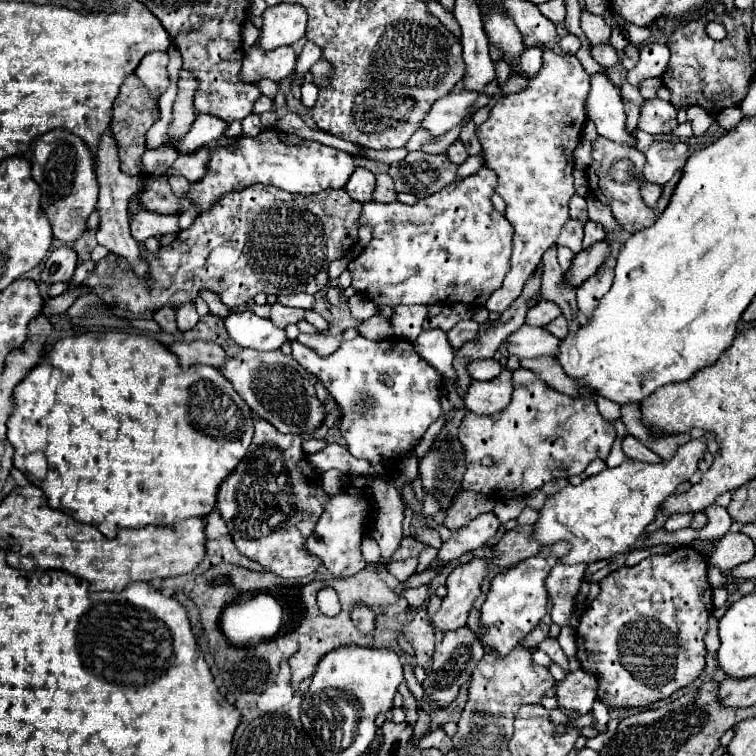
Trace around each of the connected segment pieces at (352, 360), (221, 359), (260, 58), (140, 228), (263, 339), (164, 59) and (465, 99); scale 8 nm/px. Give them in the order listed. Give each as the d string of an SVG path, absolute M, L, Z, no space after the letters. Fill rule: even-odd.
M363 336L343 342L337 352L333 352L327 358L317 356L315 350L294 342L291 344L293 358L311 374L315 374L327 388L327 392L337 400L343 412L341 420L341 434L347 440L347 448L353 456L357 458L367 458L373 466L371 474L385 474L389 472L387 458L395 458L393 462L397 464L399 458L413 450L417 446L417 440L425 434L425 430L441 416L441 386L443 386L443 376L431 368L413 348L409 340L403 338L387 338L381 342L375 340L365 340Z
M175 342L169 346L171 352L177 354L179 364L183 368L191 368L195 364L209 364L213 368L221 368L221 364L225 364L225 352L223 348L219 348L219 344L213 342Z
M253 46L245 52L241 78L245 82L259 82L261 78L271 78L277 84L295 70L297 54L293 46L275 48L271 52L263 52L259 46Z
M147 210L131 216L131 236L137 242L145 242L157 234L177 234L179 230L179 216L163 216Z
M241 310L241 312L231 312L229 316L223 318L225 328L229 336L247 348L255 350L273 350L279 348L287 338L285 330L277 328L271 320L259 318L251 310Z
M149 52L137 66L135 74L141 78L141 82L151 94L161 96L165 92L169 84L167 82L167 62L169 62L167 52Z
M451 92L437 100L431 108L431 112L423 120L423 128L427 128L431 134L441 136L455 128L463 118L467 118L475 110L475 102L481 94L477 92Z

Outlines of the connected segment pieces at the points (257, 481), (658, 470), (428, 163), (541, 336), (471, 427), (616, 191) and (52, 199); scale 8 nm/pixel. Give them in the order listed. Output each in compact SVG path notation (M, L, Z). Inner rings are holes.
M253 416L255 436L239 468L219 486L217 506L243 556L257 560L283 578L301 578L323 564L303 552L307 536L313 536L323 506L331 498L319 484L321 474L309 464L299 434L281 434L273 424Z
M705 434L699 440L691 440L679 446L673 458L657 464L627 458L621 466L605 468L603 472L585 478L579 486L559 490L549 496L541 508L539 520L535 522L535 538L541 544L555 544L559 540L569 542L571 552L563 556L563 564L591 564L629 552L645 528L655 520L665 498L697 470L697 462L705 454L707 442L713 438L713 434Z
M409 152L407 158L389 168L389 176L395 180L397 192L411 192L417 198L427 198L445 186L457 182L457 164L447 160L447 154Z
M525 324L507 338L507 344L509 344L507 352L519 358L541 358L541 356L555 358L559 354L561 340L557 336L551 336L551 332L547 332L545 328Z
M517 368L513 382L513 398L505 410L491 416L473 416L469 412L459 426L467 466L463 490L473 490L493 500L525 498L545 482L581 474L595 458L605 460L609 456L617 430L599 414L595 400L561 394L527 368ZM485 454L495 460L491 468L481 466Z
M599 136L593 142L593 164L587 168L591 192L599 202L603 202L611 208L613 216L619 220L619 224L627 232L643 230L657 220L655 210L647 208L647 204L643 204L643 198L639 196L639 188L645 182L643 164L645 164L645 156L637 148L627 148L623 144L615 144L613 140L607 140L603 136Z
M55 128L41 134L35 140L35 148L31 154L33 178L43 190L43 212L53 224L53 236L63 244L77 242L87 232L87 218L93 212L99 198L99 184L95 178L95 162L93 152L65 128Z

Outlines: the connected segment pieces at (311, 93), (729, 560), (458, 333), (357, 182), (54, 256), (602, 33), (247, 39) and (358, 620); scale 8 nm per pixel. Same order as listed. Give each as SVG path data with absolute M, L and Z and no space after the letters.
M305 82L303 86L301 86L301 102L305 104L305 106L313 106L315 104L315 100L317 100L317 94L319 94L319 88L315 86L315 84L311 84L311 82Z
M729 532L715 544L715 552L707 560L717 568L731 570L737 564L749 562L753 556L755 556L753 540L743 532Z
M463 320L463 322L455 324L455 326L447 332L447 336L449 336L451 346L453 346L453 348L459 348L463 342L473 340L475 334L477 334L477 330L479 330L479 324L477 324L475 320Z
M357 166L355 172L349 176L345 190L353 200L357 200L361 204L369 202L373 198L373 190L375 190L375 174L367 168Z
M59 246L49 252L45 260L45 268L41 272L41 280L47 284L55 282L67 282L71 280L75 268L77 268L77 250L71 246Z
M589 12L581 14L581 28L591 42L591 46L609 46L613 28L603 20L603 16L593 16Z
M247 20L245 26L243 26L243 46L249 48L249 46L253 46L255 42L257 42L257 28L253 26L251 20Z
M365 606L355 608L351 612L351 620L363 634L371 634L375 630L375 612L371 608L365 608Z

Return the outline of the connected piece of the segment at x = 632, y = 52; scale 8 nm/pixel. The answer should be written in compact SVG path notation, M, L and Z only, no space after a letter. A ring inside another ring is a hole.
M627 44L625 46L625 56L623 56L623 66L627 68L627 70L633 70L635 66L637 66L637 62L639 62L639 50L637 50L637 46L635 44Z

